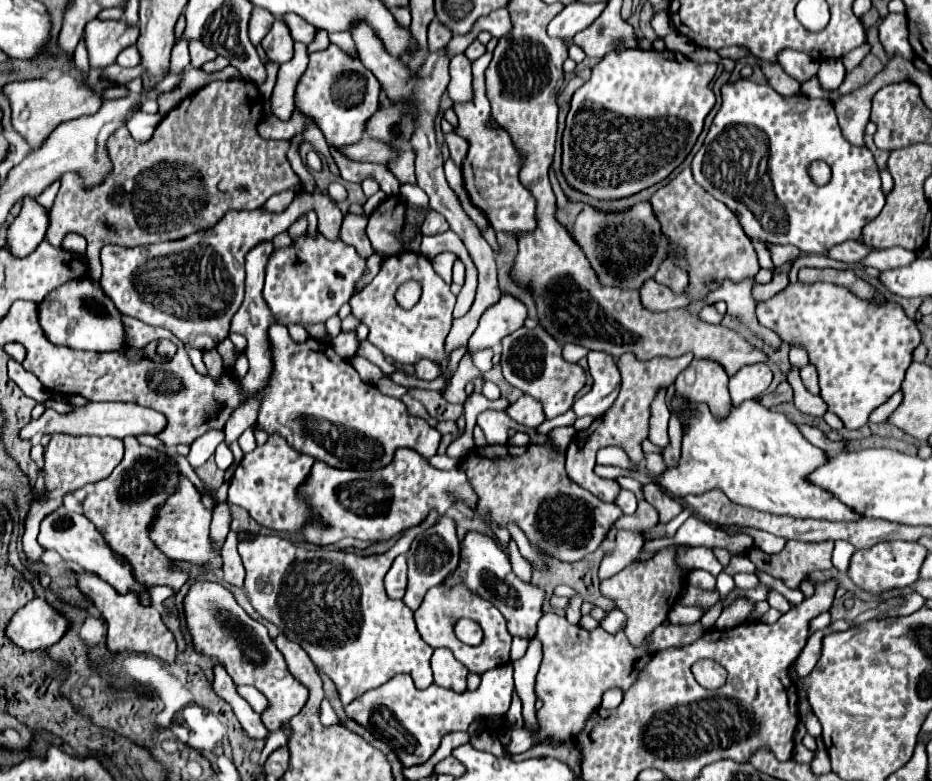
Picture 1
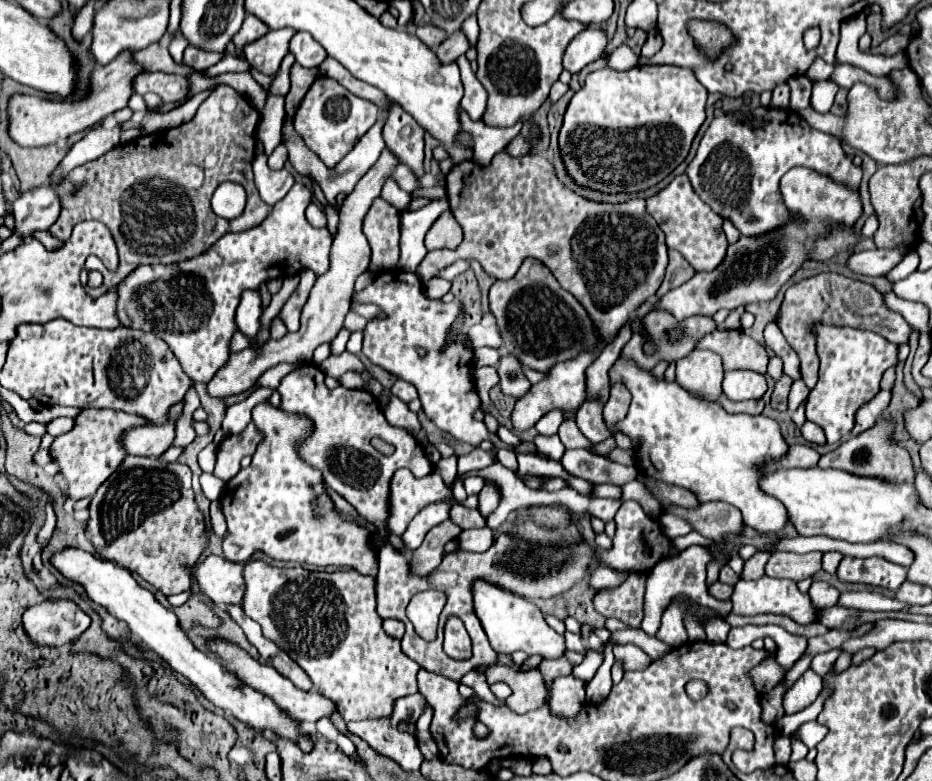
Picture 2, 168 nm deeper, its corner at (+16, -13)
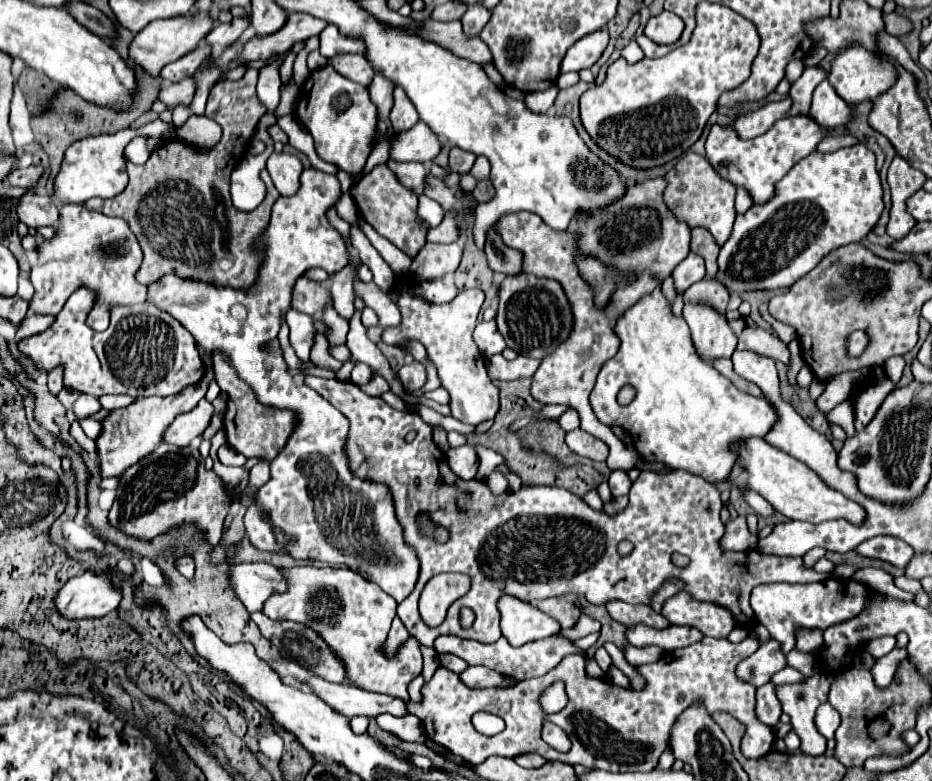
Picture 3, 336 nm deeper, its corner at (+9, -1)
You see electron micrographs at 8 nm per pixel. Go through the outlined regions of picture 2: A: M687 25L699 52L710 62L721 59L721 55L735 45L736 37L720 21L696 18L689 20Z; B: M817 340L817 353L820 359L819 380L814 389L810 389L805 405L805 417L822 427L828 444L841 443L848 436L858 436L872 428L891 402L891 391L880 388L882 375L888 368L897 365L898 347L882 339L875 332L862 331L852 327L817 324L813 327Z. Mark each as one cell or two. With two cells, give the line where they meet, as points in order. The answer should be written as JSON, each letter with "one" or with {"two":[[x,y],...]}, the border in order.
{"A":"one","B":{"two":[[881,389],[855,412],[850,435]]}}

